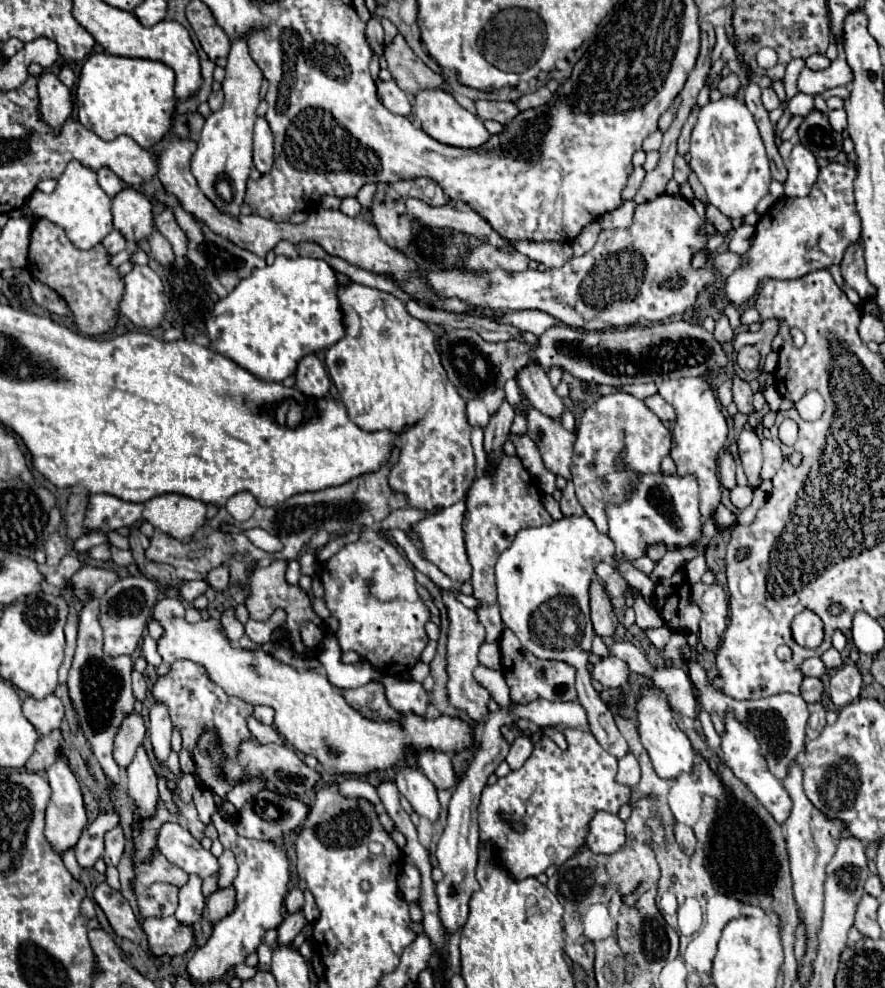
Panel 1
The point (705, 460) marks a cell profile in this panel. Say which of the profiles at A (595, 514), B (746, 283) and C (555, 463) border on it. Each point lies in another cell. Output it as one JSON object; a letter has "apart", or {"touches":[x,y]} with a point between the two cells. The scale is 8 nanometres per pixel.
{"A":{"touches":[672,440]},"B":"apart","C":"apart"}

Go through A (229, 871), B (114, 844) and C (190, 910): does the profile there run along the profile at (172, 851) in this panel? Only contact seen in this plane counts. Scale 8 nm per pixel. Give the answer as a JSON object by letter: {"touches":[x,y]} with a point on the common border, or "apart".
{"A":{"touches":[218,865]},"B":"apart","C":{"touches":[196,875]}}

